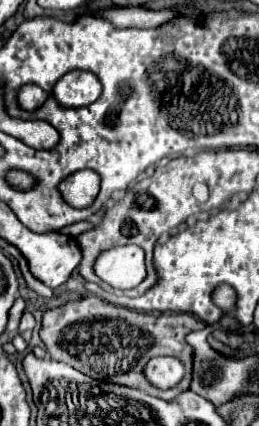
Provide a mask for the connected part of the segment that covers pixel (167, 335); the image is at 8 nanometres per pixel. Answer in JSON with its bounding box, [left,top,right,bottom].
[41,295,205,401]

